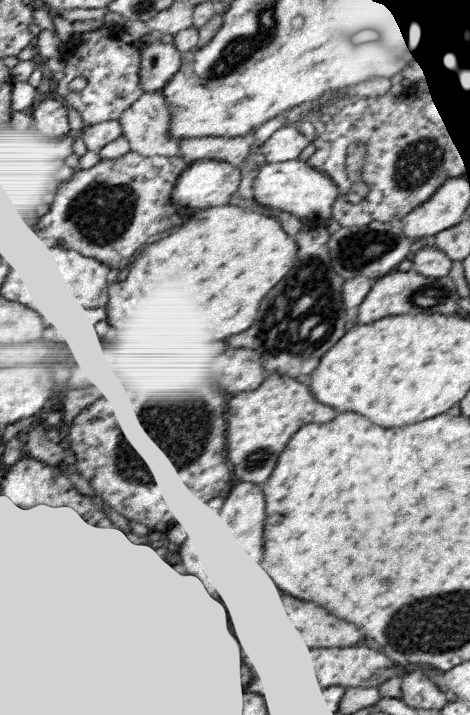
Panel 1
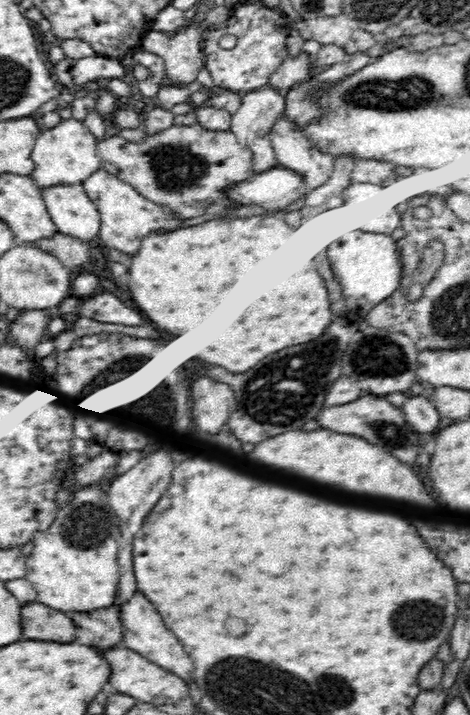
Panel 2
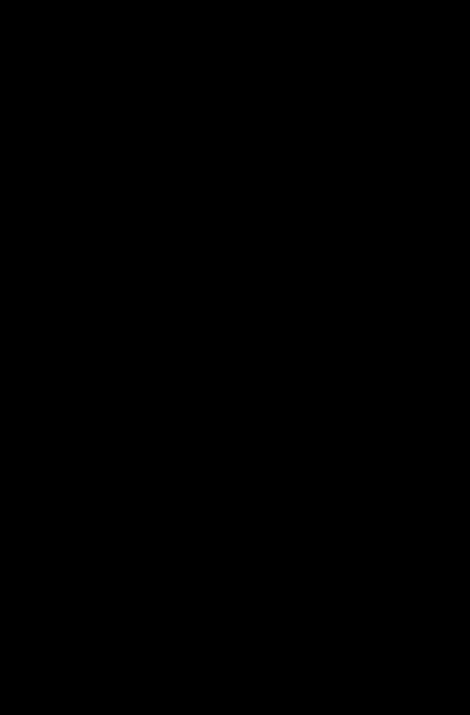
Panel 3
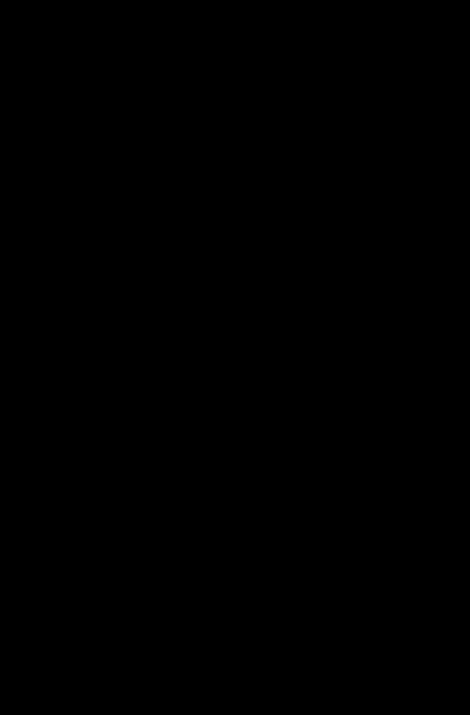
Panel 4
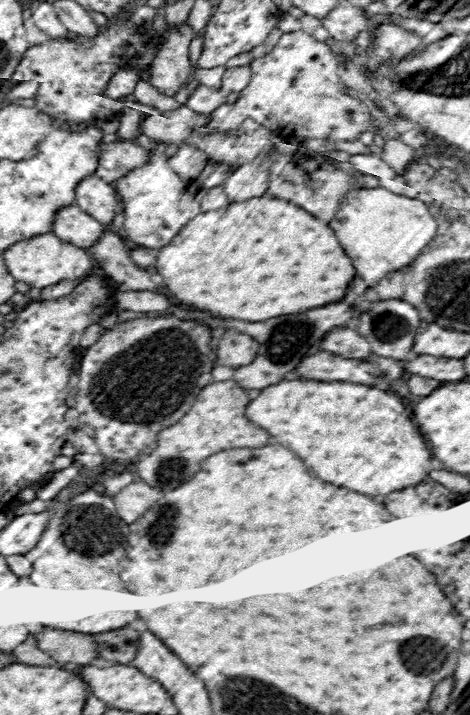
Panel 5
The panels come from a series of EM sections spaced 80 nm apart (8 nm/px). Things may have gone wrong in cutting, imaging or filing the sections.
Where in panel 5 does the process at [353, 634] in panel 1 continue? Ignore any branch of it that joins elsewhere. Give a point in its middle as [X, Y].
[191, 696]

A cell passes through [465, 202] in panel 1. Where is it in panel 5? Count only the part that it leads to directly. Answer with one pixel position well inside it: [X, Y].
[431, 339]

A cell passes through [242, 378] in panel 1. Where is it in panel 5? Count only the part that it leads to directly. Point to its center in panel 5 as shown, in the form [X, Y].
[234, 350]

